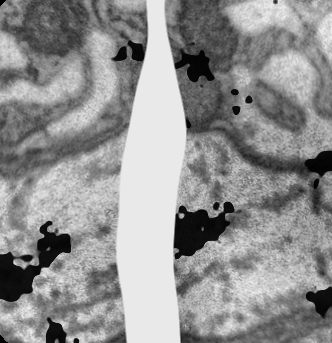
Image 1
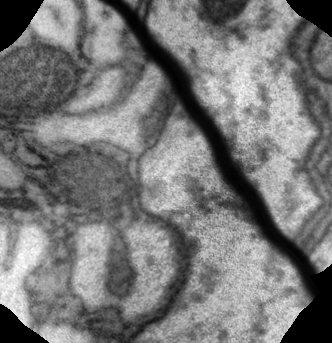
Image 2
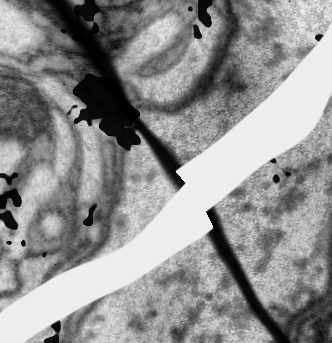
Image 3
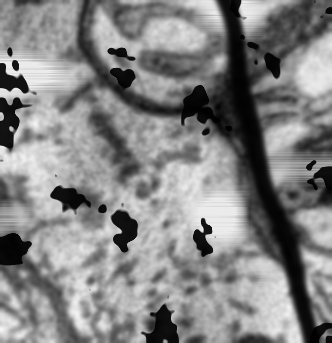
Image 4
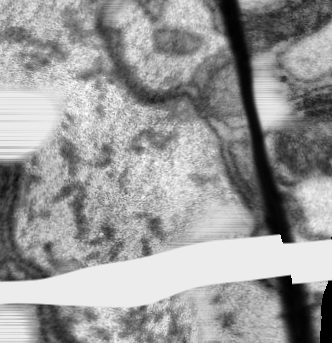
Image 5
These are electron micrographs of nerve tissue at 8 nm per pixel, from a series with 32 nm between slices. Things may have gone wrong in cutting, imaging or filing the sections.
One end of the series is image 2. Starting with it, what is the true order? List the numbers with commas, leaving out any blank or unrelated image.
2, 3, 5, 1, 4

